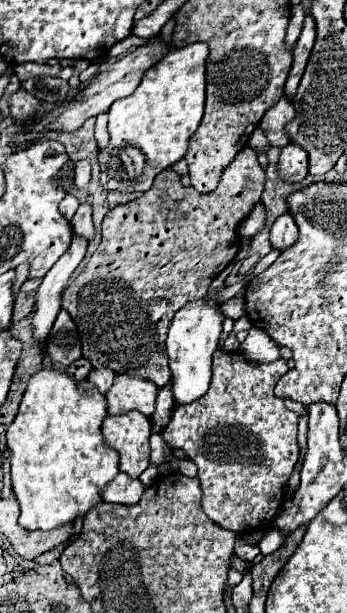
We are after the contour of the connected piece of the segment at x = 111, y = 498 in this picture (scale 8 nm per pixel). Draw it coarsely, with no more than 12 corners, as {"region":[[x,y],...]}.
{"region":[[120,474],[102,492],[106,502],[132,506],[144,484]]}

